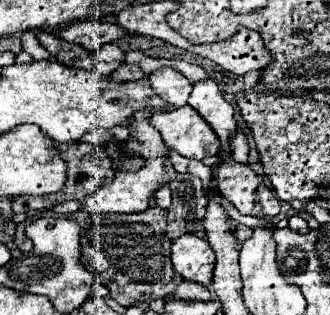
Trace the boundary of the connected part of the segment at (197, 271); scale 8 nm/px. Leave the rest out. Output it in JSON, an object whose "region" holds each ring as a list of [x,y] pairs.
{"region":[[[185,234],[173,240],[171,246],[173,270],[185,280],[209,288],[213,284],[215,254],[207,240],[197,238],[195,234]]]}

